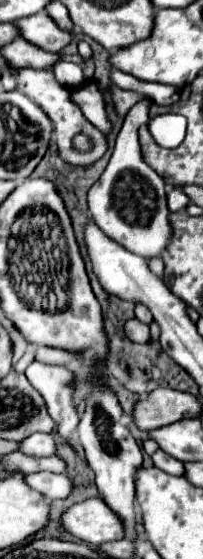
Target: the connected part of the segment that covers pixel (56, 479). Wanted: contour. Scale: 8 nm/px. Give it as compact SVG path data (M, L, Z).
M38 471L26 475L24 483L28 483L28 487L32 487L34 491L40 491L40 495L44 495L44 499L48 501L66 499L72 493L72 481L66 475L58 475L50 471Z

